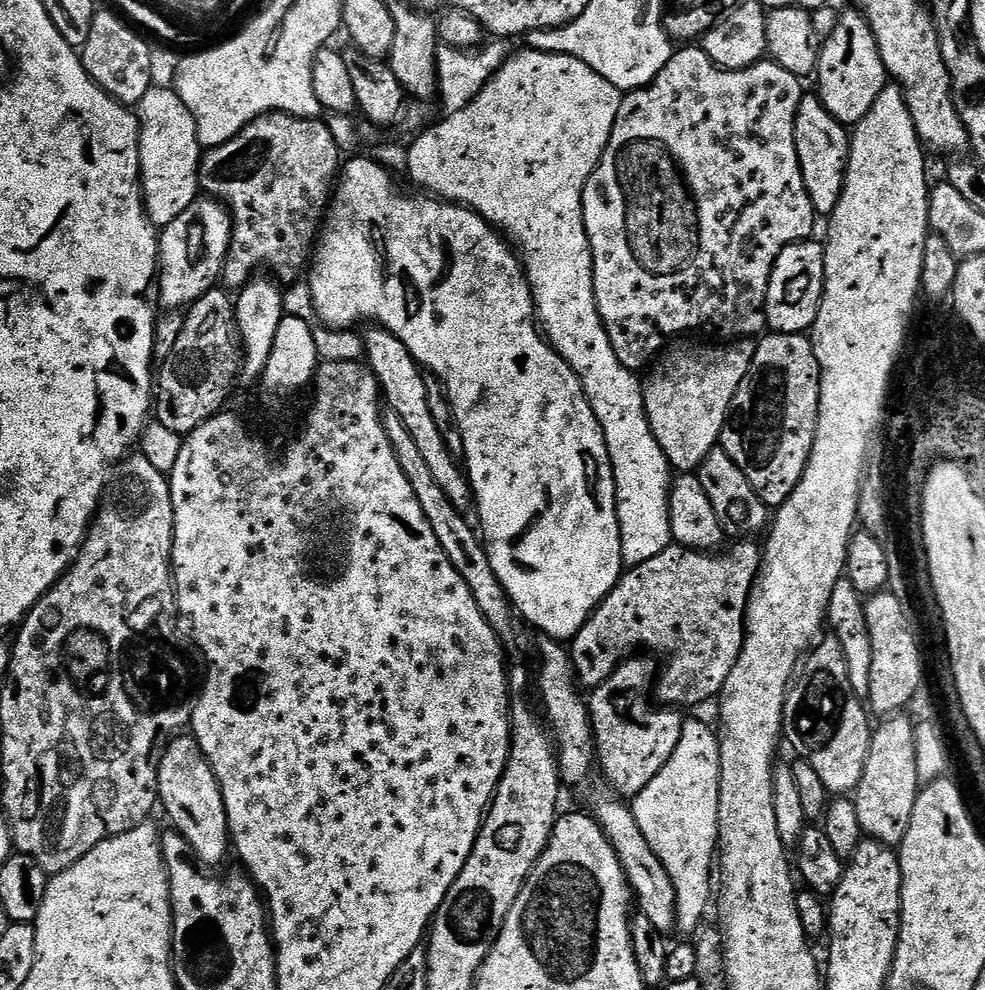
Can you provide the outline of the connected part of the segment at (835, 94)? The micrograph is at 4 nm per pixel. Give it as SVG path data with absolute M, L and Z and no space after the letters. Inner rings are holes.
M841 11L838 26L819 45L820 58L816 62L815 79L820 79L818 95L826 110L839 124L855 126L878 98L886 86L886 73L874 34L868 25L868 19L859 11Z

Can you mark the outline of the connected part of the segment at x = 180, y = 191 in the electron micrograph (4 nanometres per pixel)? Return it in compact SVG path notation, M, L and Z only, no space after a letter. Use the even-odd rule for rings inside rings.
M172 86L149 88L148 93L140 99L135 113L136 119L140 121L140 187L144 189L144 208L148 212L148 221L161 230L178 218L201 195L202 149L198 142L198 130L194 122L194 114L190 114L190 110L186 110L186 102L182 102L182 98L178 98L176 89Z

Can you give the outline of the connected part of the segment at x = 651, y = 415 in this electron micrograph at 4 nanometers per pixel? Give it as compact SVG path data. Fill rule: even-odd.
M684 344L681 348L670 349L657 362L656 369L654 368L655 364L647 373L648 380L646 376L643 381L644 409L646 418L650 422L650 430L658 446L662 446L669 465L677 473L691 473L699 469L700 463L712 453L713 448L719 445L734 394L738 386L742 386L742 378L746 378L750 370L750 359L747 355L743 356L736 348L711 348L708 344Z

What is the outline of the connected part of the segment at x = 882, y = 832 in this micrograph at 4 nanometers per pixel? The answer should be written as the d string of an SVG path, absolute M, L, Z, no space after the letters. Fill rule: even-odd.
M893 715L873 731L866 766L854 793L864 836L889 846L898 846L906 838L910 814L914 814L914 802L922 787L916 761L916 728L906 717Z

